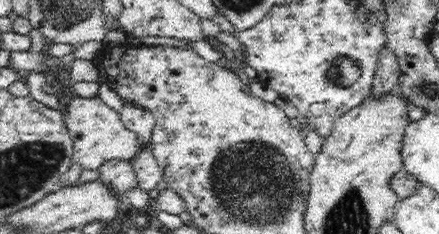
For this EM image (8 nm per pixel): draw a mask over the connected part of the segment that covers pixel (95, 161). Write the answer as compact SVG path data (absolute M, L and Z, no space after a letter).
M99 97L73 98L67 105L67 111L66 117L63 117L64 132L72 141L74 164L77 163L82 169L100 169L104 163L130 162L135 157L140 147L136 134L128 130L122 123L120 114L106 106Z

